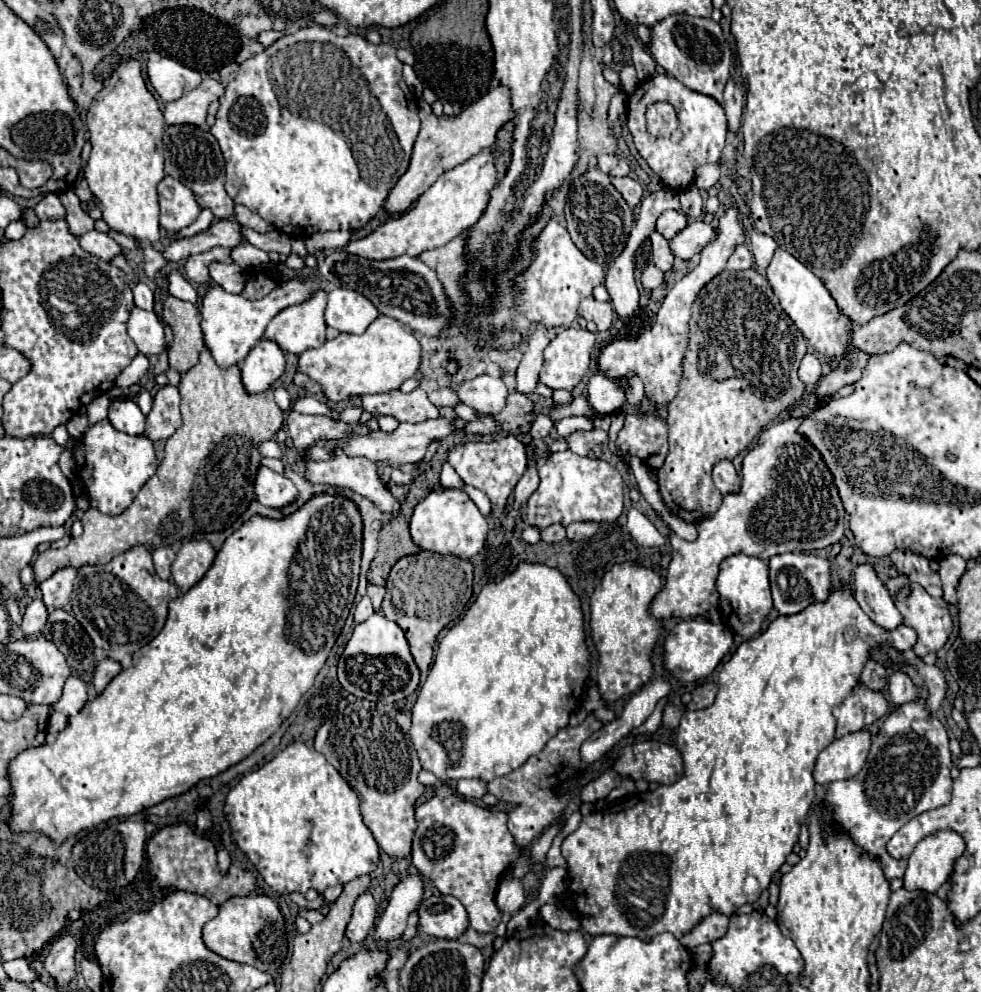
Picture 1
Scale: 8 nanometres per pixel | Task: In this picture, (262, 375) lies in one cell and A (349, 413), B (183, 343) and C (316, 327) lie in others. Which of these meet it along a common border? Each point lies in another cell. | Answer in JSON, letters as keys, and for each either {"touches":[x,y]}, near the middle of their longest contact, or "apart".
{"A":"apart","B":"apart","C":{"touches":[276,343]}}

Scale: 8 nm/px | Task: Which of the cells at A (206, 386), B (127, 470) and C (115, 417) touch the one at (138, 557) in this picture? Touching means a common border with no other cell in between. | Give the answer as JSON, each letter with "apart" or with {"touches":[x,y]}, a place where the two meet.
{"A":{"touches":[115,555]},"B":"apart","C":"apart"}

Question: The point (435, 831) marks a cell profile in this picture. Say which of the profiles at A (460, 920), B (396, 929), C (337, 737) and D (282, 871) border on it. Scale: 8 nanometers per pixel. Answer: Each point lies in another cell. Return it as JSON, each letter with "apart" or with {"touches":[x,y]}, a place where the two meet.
{"A":{"touches":[459,902]},"B":{"touches":[422,879]},"C":{"touches":[414,830]},"D":"apart"}

